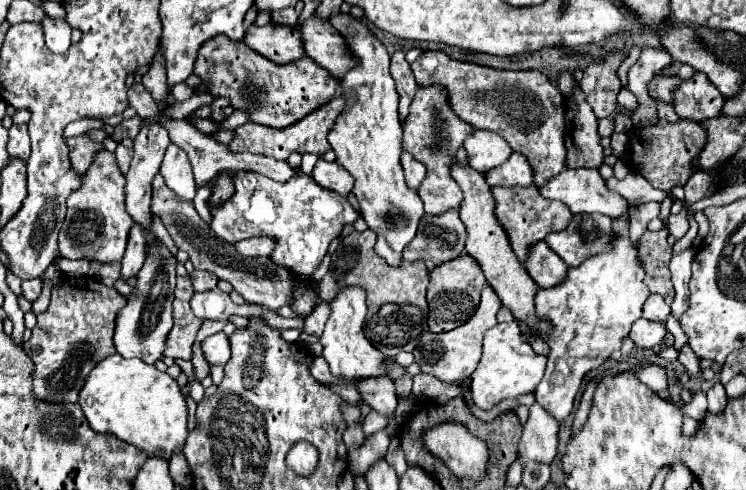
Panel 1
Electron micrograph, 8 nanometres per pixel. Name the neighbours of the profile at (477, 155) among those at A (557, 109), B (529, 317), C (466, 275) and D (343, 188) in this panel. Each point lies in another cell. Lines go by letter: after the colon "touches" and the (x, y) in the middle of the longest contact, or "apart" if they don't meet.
A: touches (498, 134)
B: touches (475, 169)
C: apart
D: apart

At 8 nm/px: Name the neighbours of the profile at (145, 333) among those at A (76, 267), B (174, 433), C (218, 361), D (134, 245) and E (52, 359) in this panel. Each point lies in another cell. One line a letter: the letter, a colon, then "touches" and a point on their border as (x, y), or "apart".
A: apart
B: touches (134, 357)
C: apart
D: touches (142, 265)
E: touches (115, 326)

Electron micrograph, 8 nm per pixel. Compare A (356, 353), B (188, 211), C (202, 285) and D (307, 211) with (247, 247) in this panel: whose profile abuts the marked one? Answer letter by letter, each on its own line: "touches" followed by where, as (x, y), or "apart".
A: apart
B: touches (247, 256)
C: apart
D: touches (259, 236)

